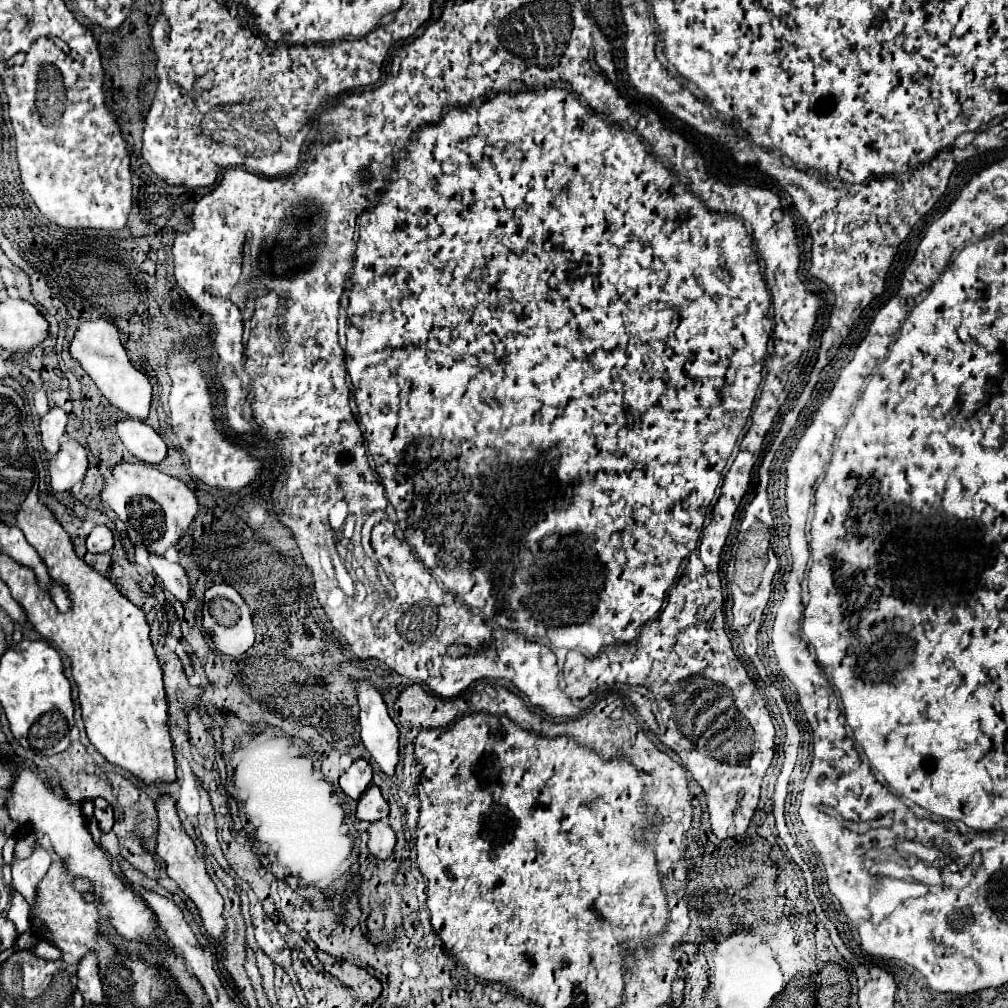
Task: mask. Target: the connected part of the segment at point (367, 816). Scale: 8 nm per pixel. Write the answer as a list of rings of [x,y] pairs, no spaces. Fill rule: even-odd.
[[[371,785],[365,795],[359,799],[357,805],[357,817],[363,821],[379,821],[389,815],[389,803],[383,799],[381,789],[377,785]]]

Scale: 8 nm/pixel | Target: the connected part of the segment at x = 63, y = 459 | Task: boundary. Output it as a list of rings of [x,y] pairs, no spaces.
[[[65,439],[61,449],[49,461],[51,489],[53,491],[69,491],[73,485],[81,483],[87,473],[87,451],[75,439]]]

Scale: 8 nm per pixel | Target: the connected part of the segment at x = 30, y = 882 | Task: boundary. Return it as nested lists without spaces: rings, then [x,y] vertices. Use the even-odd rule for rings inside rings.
[[[37,845],[31,853],[31,857],[27,859],[15,859],[13,861],[13,887],[27,899],[27,903],[31,903],[33,895],[35,895],[35,883],[39,883],[39,879],[43,879],[43,875],[47,873],[51,865],[51,855]]]

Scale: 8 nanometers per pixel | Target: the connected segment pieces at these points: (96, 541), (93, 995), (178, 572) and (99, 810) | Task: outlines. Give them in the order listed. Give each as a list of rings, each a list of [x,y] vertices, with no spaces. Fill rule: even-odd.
[[[105,525],[93,527],[93,531],[87,537],[87,549],[91,553],[107,553],[113,547],[113,535]]]
[[[89,951],[81,961],[79,961],[79,971],[77,971],[77,989],[83,993],[87,1003],[101,1005],[103,1001],[103,985],[99,977],[99,959],[95,951]]]
[[[149,557],[153,573],[157,575],[163,589],[167,589],[177,601],[189,601],[189,577],[179,563],[169,563],[165,557]]]
[[[95,799],[93,801],[93,815],[97,817],[99,827],[101,827],[103,833],[113,829],[113,823],[115,823],[113,821],[113,809],[111,809],[111,805],[105,799]]]

